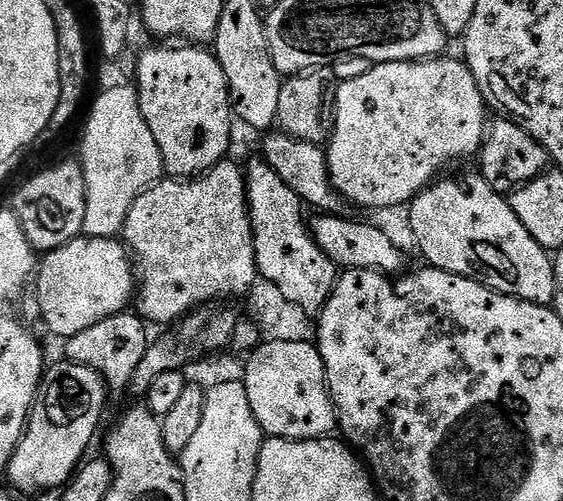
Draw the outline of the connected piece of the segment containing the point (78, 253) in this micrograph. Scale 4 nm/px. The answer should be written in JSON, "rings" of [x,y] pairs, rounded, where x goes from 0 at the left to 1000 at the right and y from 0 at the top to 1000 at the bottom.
{"rings":[[[153,467],[82,505],[66,535],[66,567],[67,559],[69,623],[76,629],[76,647],[94,669],[112,671],[110,675],[144,667],[144,659],[158,659],[158,651],[172,651],[172,643],[206,631],[231,609],[226,607],[231,599],[234,605],[243,583],[243,551],[236,541],[231,501],[210,477],[165,475]]]}

